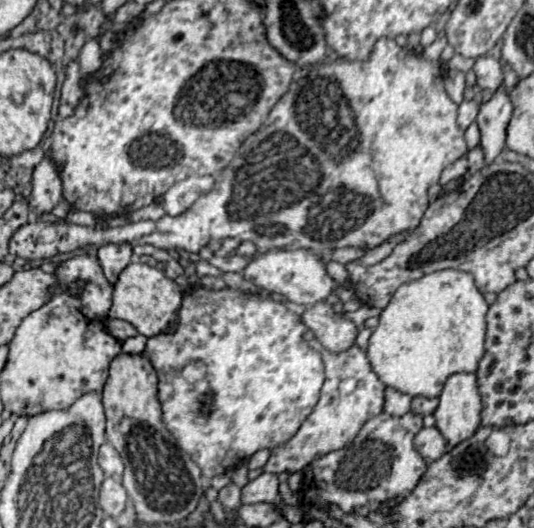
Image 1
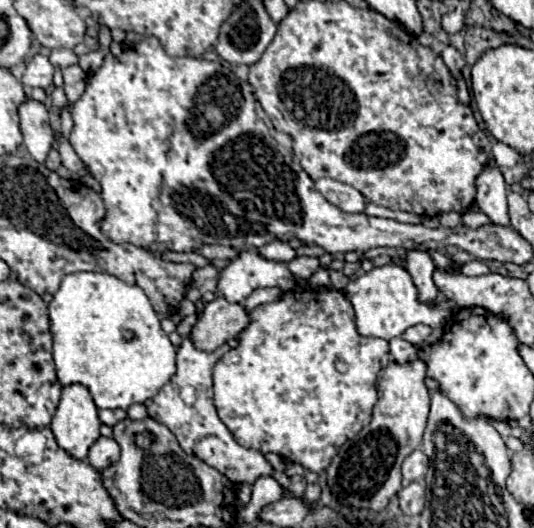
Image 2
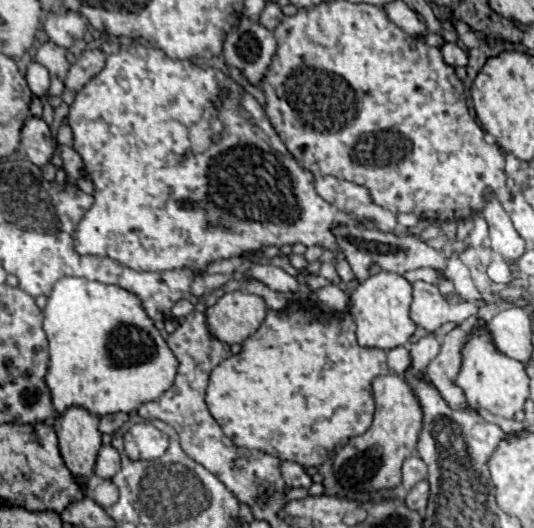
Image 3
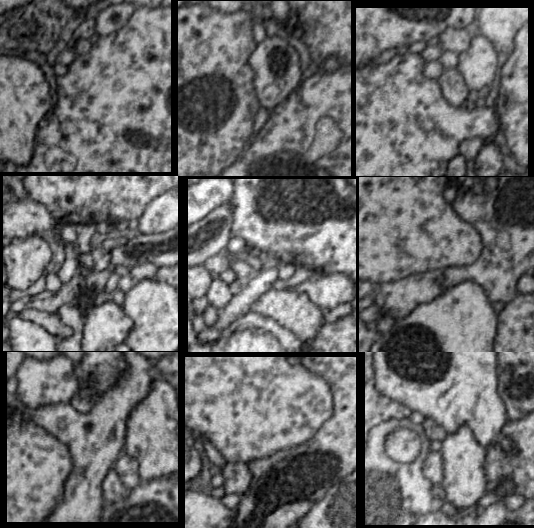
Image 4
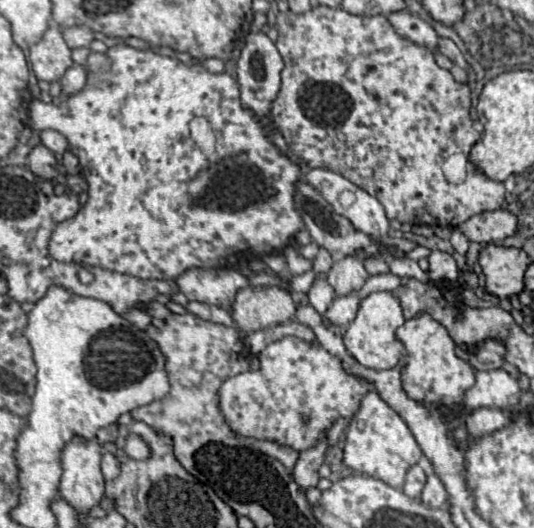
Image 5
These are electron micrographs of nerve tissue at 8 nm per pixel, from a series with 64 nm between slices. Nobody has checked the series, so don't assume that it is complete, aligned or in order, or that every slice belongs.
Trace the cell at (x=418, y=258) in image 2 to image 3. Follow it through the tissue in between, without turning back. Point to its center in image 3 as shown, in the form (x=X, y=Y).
(x=429, y=310)

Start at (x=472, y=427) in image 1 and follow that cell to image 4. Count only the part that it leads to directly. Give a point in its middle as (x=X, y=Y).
(x=464, y=482)

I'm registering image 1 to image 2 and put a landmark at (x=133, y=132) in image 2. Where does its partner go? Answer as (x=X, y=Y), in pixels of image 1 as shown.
(x=402, y=141)

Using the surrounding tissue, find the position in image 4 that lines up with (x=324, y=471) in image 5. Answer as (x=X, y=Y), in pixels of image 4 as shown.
(x=217, y=480)

